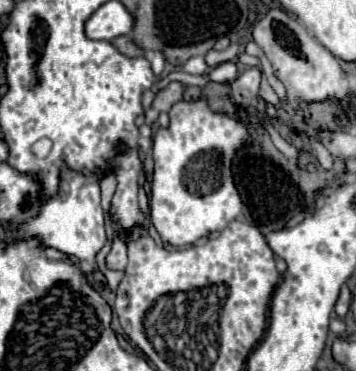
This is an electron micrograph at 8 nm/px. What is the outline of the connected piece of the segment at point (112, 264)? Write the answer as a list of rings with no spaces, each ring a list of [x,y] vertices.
[[[119,235],[113,237],[111,251],[105,257],[105,265],[107,265],[107,269],[113,269],[113,271],[123,271],[127,265],[127,247]]]

